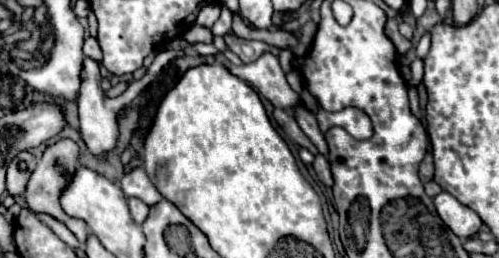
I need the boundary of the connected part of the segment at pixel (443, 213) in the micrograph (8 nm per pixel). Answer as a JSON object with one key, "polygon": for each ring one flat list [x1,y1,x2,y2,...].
{"polygon":[[440,192,434,198,434,204,436,204,438,216,458,238,472,238,480,230,482,226,480,216,474,210,470,210,468,206,460,204,452,194]]}

